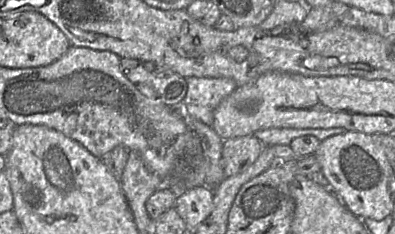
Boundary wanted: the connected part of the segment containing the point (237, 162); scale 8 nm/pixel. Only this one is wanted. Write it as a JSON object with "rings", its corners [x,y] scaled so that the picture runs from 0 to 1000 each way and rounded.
{"rings":[[[643,577],[590,585],[565,598],[559,709],[577,761],[623,726],[676,624]]]}

